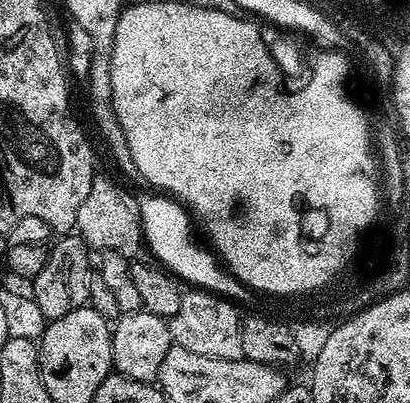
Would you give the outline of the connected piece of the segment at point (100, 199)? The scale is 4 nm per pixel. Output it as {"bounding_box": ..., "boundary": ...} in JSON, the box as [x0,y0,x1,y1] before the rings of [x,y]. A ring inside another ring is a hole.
{"bounding_box":[75,177,145,260],"boundary":[[[95,177],[93,184],[89,188],[89,196],[85,196],[85,200],[81,204],[81,212],[77,212],[75,230],[79,237],[87,243],[88,247],[95,252],[120,254],[128,260],[135,260],[142,255],[139,253],[145,250],[142,218],[139,215],[139,198],[136,195],[131,195],[125,187],[118,186],[111,178]]]}

